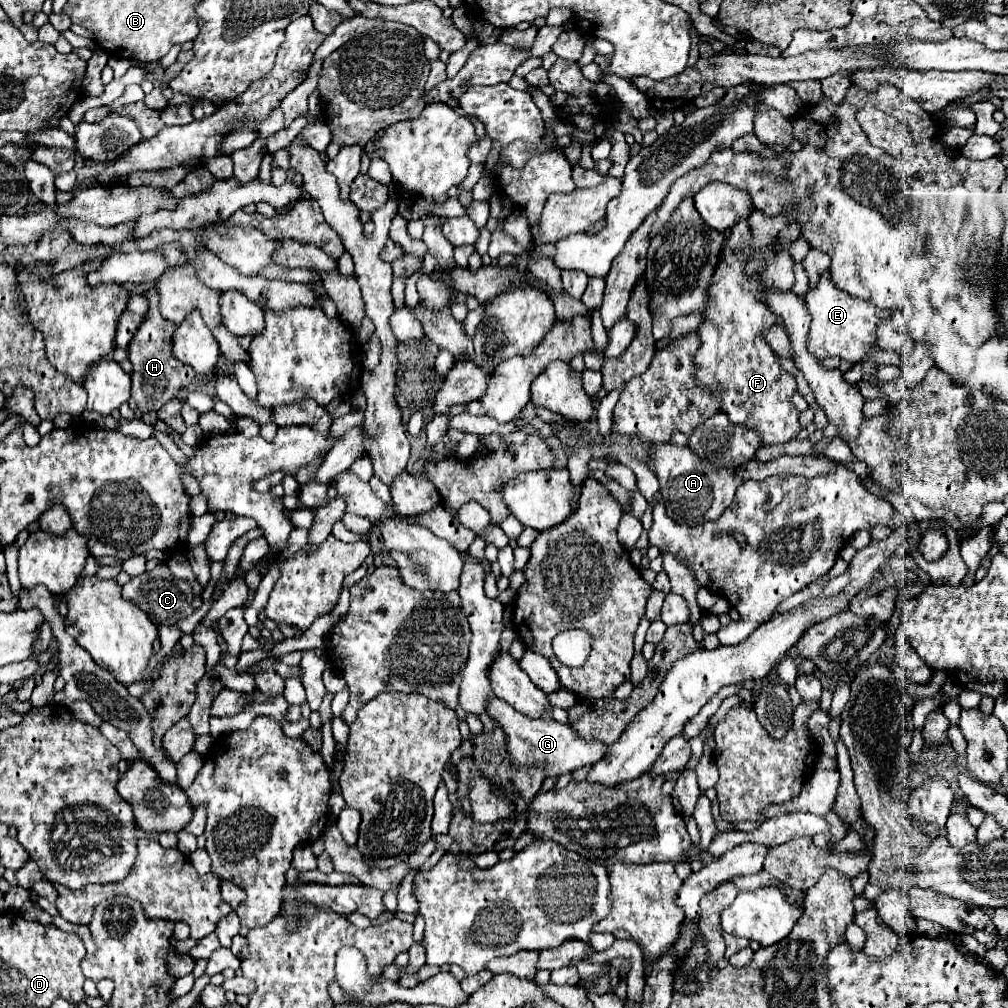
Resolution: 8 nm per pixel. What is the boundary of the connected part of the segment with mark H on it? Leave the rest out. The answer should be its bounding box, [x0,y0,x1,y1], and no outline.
[129,287,195,413]

